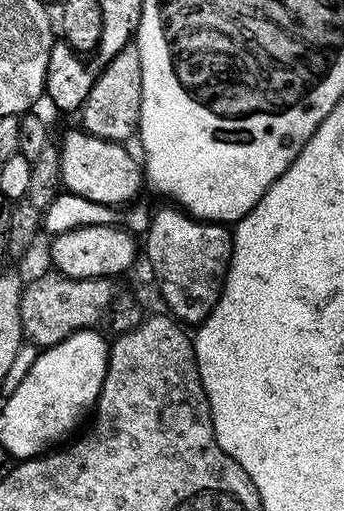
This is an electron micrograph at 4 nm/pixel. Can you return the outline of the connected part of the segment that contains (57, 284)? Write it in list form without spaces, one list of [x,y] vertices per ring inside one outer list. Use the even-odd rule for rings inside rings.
[[[48,273],[24,284],[21,293],[21,320],[28,342],[39,349],[53,347],[77,331],[93,329],[104,320],[115,298],[112,278],[70,279],[64,273]]]

